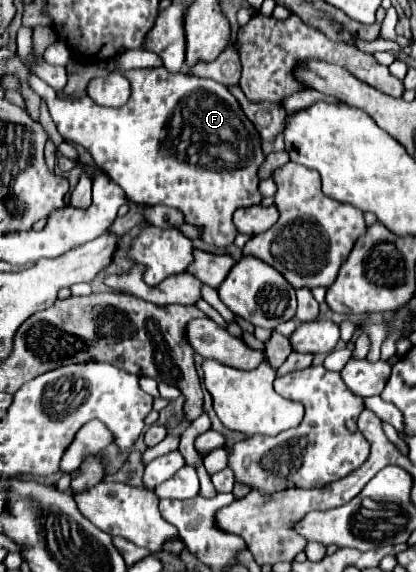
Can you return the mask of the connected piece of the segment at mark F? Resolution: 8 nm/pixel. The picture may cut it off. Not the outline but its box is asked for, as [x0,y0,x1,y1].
[29,68,265,248]

